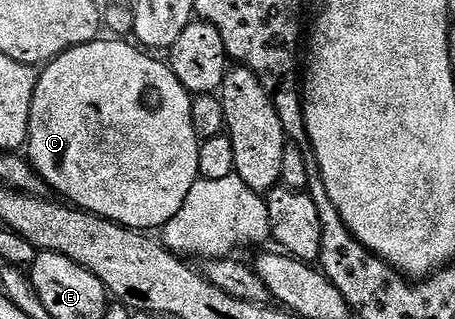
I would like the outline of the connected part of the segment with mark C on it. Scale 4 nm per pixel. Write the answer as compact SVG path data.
M98 38L69 48L62 56L56 56L40 69L35 94L31 102L31 118L29 119L29 139L27 141L27 159L33 169L43 178L46 189L58 192L62 201L82 212L92 212L94 216L102 216L113 224L119 224L130 230L161 230L182 209L191 186L195 185L201 175L199 170L199 150L202 141L195 134L195 126L191 126L191 102L193 96L181 85L179 78L168 63L156 60L156 55L142 50L136 43L125 38Z

